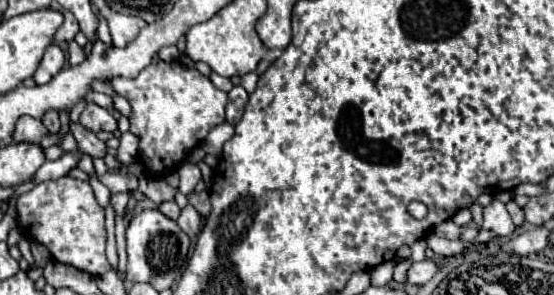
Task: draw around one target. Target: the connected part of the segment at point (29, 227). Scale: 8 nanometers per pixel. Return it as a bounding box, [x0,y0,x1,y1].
[17,175,111,277]

